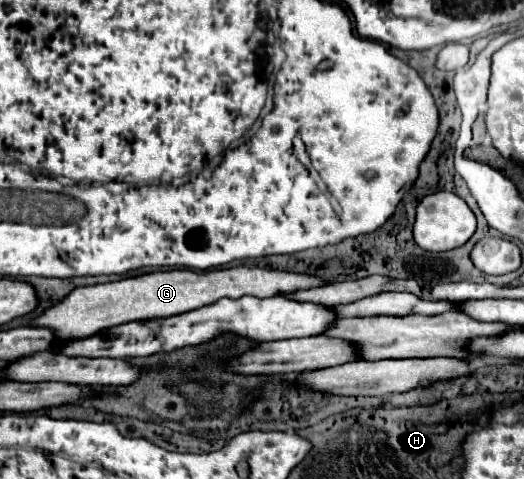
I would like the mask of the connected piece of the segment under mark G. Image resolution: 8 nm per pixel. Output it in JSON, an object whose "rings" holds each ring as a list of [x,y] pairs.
{"rings":[[[234,266],[234,268],[208,270],[208,272],[192,272],[192,270],[152,272],[152,274],[142,274],[142,276],[134,276],[134,278],[126,278],[118,282],[76,288],[62,302],[58,302],[50,310],[46,310],[40,318],[36,318],[32,326],[52,328],[58,340],[88,338],[100,330],[106,330],[118,324],[196,310],[196,308],[214,304],[216,300],[224,296],[240,298],[248,294],[256,298],[270,298],[280,292],[296,292],[296,290],[306,290],[306,288],[322,286],[322,284],[326,282],[308,274],[278,272],[278,270],[248,268],[248,266]]]}

